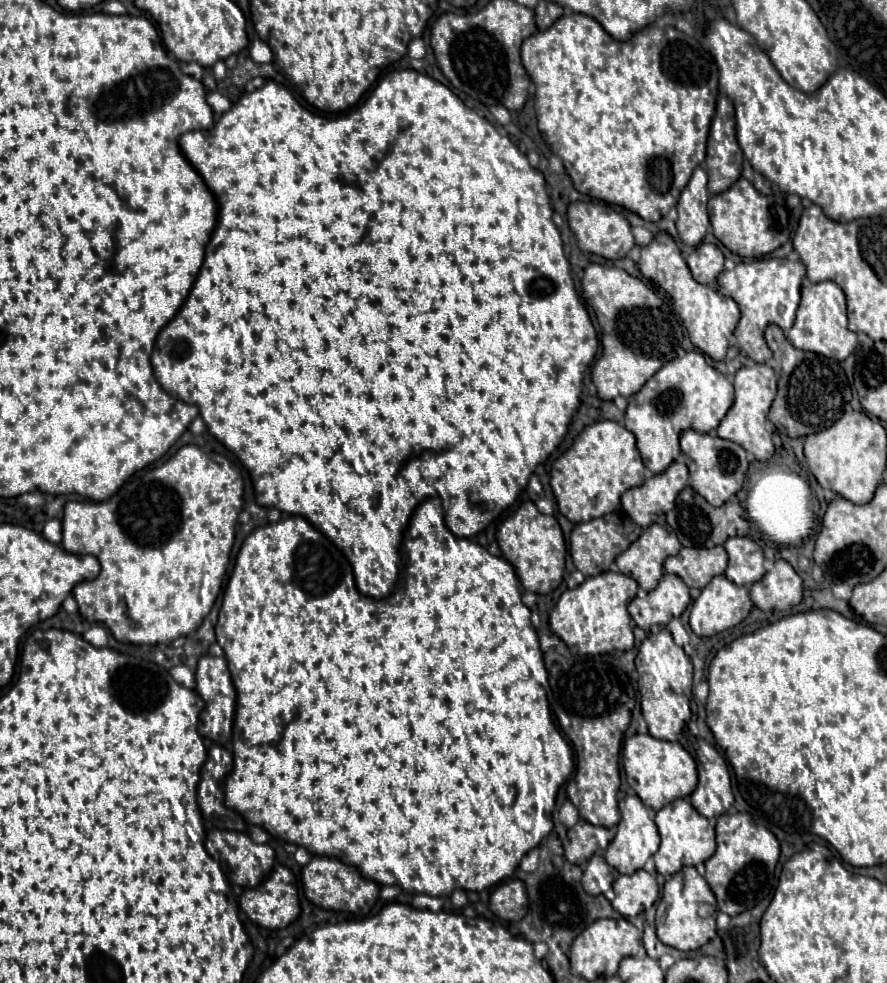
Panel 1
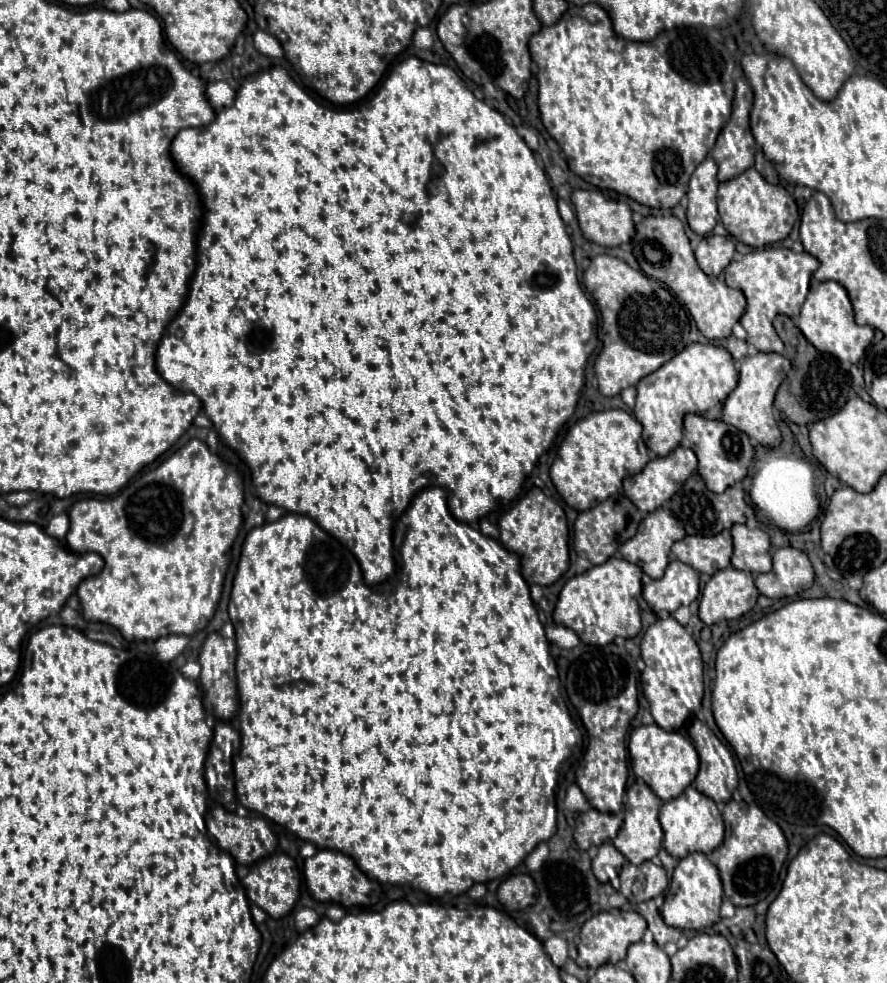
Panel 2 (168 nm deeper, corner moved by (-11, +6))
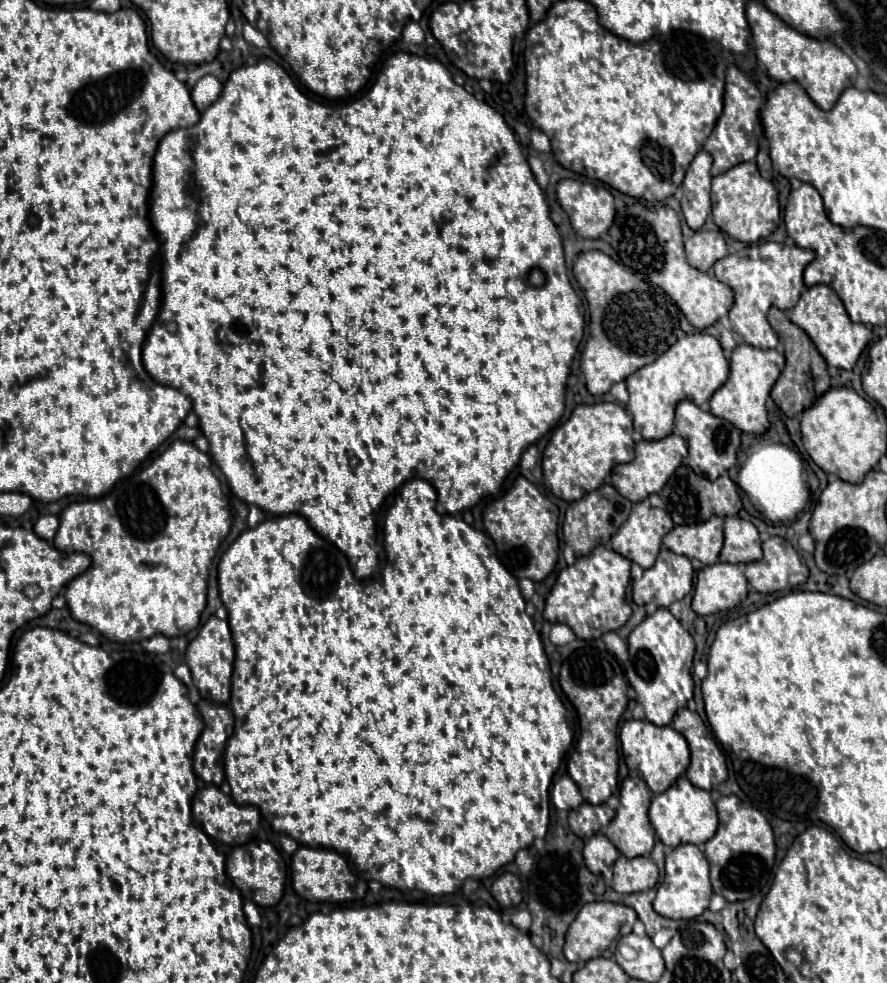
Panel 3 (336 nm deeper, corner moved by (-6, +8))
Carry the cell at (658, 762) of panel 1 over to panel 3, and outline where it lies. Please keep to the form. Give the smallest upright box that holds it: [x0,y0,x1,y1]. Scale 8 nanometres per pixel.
[620,720,690,794]

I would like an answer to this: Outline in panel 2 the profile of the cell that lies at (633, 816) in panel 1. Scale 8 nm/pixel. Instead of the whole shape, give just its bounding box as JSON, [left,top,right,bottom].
[613,780,663,864]

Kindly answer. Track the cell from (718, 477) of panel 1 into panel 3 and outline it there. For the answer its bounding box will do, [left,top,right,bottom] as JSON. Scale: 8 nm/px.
[674,400,742,480]

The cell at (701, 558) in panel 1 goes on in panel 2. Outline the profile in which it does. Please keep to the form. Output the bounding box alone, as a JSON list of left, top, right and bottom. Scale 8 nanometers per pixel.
[671,530,731,574]

